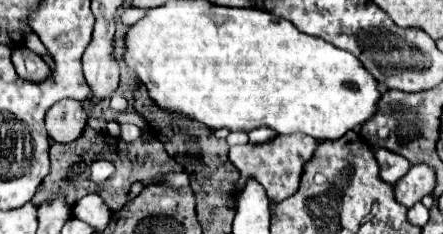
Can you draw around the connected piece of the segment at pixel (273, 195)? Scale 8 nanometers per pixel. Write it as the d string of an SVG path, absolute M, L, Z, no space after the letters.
M279 134L265 144L231 146L229 148L229 160L235 164L235 168L239 168L239 180L235 184L235 192L231 194L231 204L229 206L231 208L237 206L237 198L245 190L245 184L249 180L259 182L265 188L269 202L279 202L279 200L285 200L285 198L293 196L299 188L303 166L307 164L307 160L313 158L315 148L317 148L317 142L307 134L287 134L287 136Z

